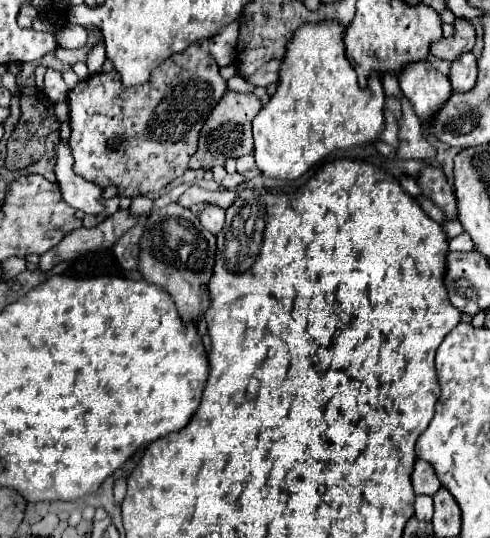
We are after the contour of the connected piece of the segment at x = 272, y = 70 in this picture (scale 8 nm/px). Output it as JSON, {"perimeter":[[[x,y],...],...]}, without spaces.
{"perimeter":[[[270,61],[266,67],[252,73],[252,77],[246,77],[246,81],[256,87],[266,87],[266,85],[278,81],[278,69],[280,69],[280,61]]]}

